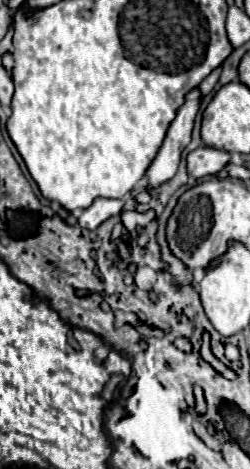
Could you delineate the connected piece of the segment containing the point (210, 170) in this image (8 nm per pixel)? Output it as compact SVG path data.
M199 146L197 150L189 152L187 170L189 170L189 176L199 180L199 178L217 174L229 164L229 160L231 160L231 154L225 150L211 148L211 146Z

